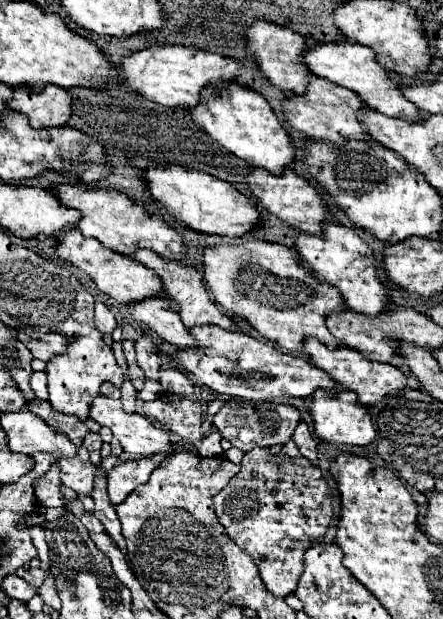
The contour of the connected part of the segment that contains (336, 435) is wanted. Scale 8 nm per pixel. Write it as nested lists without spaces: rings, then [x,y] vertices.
[[[317,391],[311,397],[311,419],[315,425],[315,435],[323,441],[337,445],[369,445],[375,439],[375,427],[367,413],[367,409],[357,401],[353,391],[337,391],[335,395],[327,395],[325,391]]]

